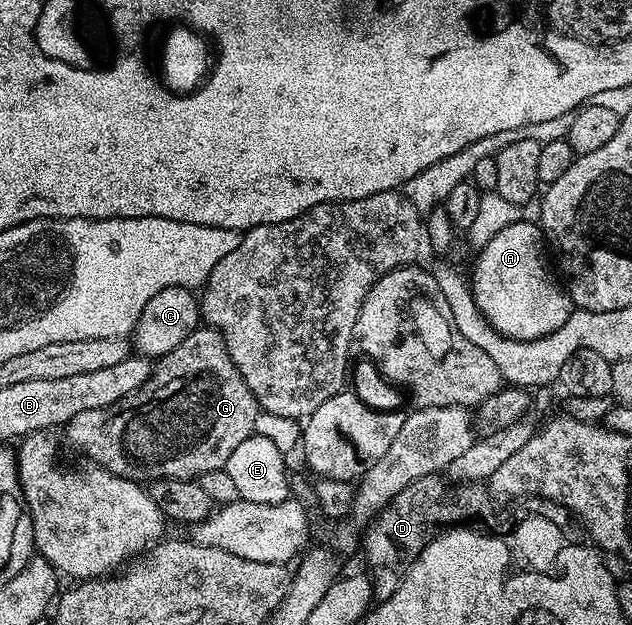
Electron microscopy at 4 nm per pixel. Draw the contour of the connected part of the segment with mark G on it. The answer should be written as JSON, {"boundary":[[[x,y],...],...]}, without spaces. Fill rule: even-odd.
{"boundary":[[[201,327],[182,339],[174,351],[159,358],[146,383],[142,383],[138,391],[126,395],[110,407],[98,407],[82,411],[82,415],[74,415],[74,419],[67,423],[66,432],[73,447],[85,453],[89,462],[119,477],[129,477],[141,483],[162,479],[190,481],[199,479],[207,472],[223,469],[242,439],[256,433],[256,420],[261,412],[256,396],[230,357],[226,339],[217,329]]]}

